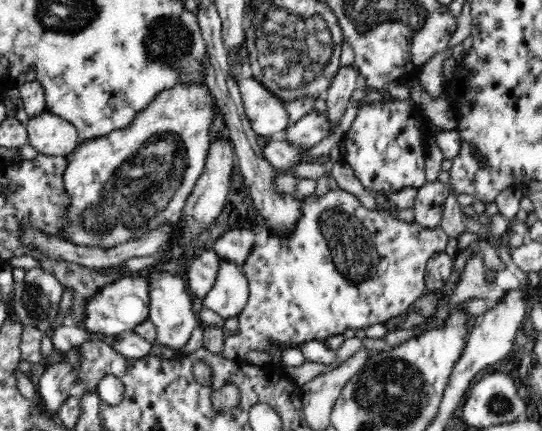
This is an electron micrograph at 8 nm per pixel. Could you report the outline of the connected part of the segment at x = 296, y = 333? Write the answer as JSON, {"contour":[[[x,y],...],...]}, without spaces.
{"contour":[[[344,190],[330,191],[330,193],[321,199],[309,197],[306,200],[302,200],[302,203],[300,221],[298,221],[292,237],[281,239],[269,233],[268,243],[264,247],[255,244],[255,249],[252,251],[251,257],[248,257],[244,266],[242,266],[244,275],[248,278],[250,295],[244,311],[238,316],[239,329],[228,333],[225,337],[223,350],[221,351],[222,357],[244,356],[252,349],[264,351],[268,344],[279,345],[280,347],[298,347],[298,345],[308,340],[322,341],[325,337],[343,334],[348,329],[350,331],[360,331],[360,329],[368,329],[368,327],[376,325],[376,323],[384,323],[395,315],[406,312],[413,304],[413,301],[420,294],[427,291],[423,277],[430,257],[434,253],[445,252],[453,247],[447,233],[444,233],[444,230],[439,225],[427,228],[418,225],[416,222],[400,221],[393,215],[390,215],[388,211],[379,210],[378,207],[366,209],[358,198]]]}

